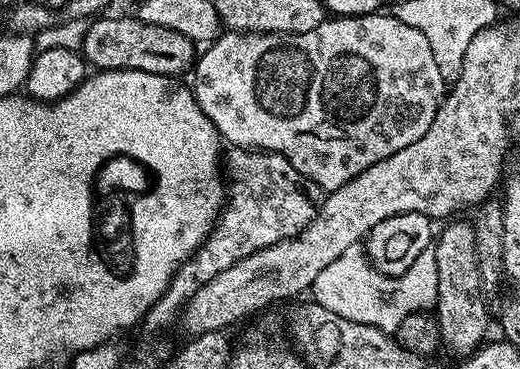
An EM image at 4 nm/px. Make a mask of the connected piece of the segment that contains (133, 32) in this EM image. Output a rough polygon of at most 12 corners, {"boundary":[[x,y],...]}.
{"boundary":[[98,16],[81,55],[95,71],[182,76],[196,43],[137,16]]}

